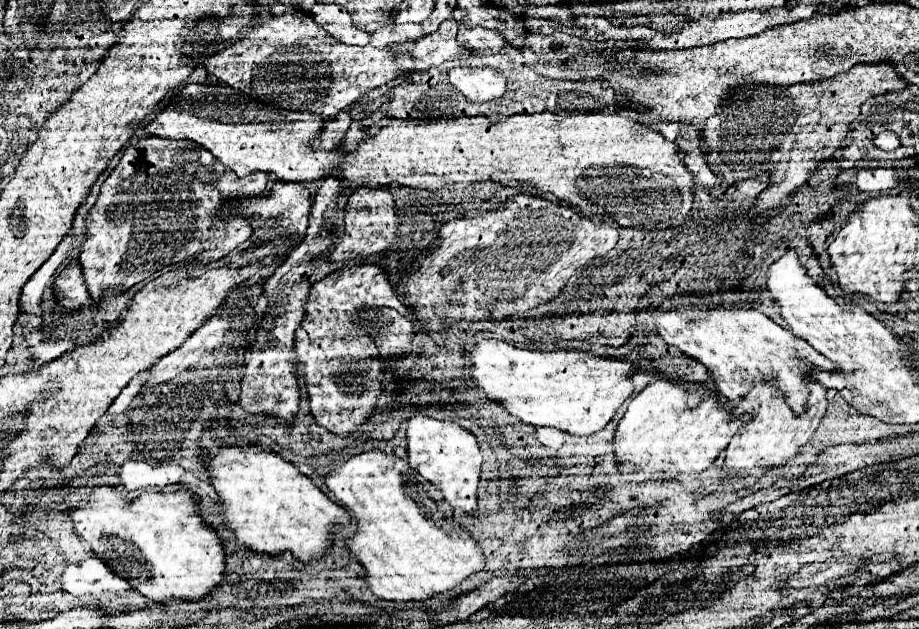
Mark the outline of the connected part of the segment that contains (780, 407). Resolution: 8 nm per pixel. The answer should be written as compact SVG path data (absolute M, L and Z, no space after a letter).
M809 380L807 384L811 388L811 396L809 396L809 404L807 404L805 414L795 418L791 408L785 404L785 400L781 396L775 396L775 398L771 398L771 402L761 404L759 412L749 422L745 422L741 426L737 436L733 436L731 446L725 450L721 478L733 476L735 478L735 482L733 482L735 492L757 484L759 478L769 472L767 468L791 464L791 460L799 454L799 448L811 440L811 436L817 430L817 426L825 414L825 408L827 408L827 398L825 398L827 388L815 380Z

